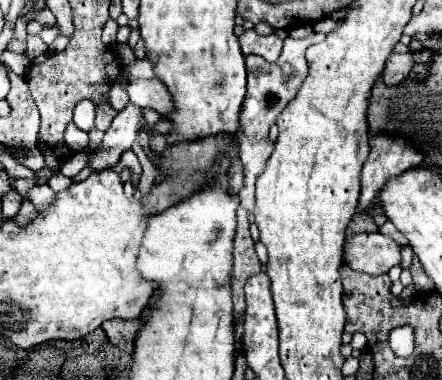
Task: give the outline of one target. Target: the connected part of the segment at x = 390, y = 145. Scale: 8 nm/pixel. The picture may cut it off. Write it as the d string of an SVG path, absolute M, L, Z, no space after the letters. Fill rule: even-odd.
M379 133L371 137L371 153L361 175L359 209L367 209L389 177L401 175L409 167L423 163L423 153L405 137Z

